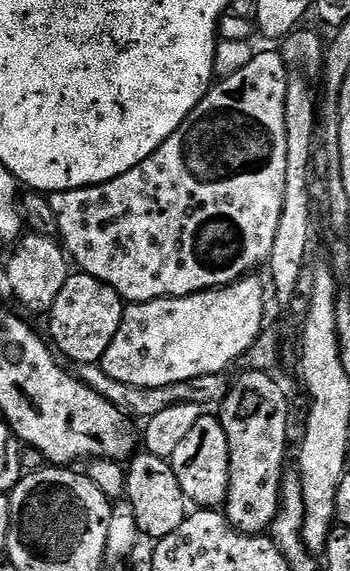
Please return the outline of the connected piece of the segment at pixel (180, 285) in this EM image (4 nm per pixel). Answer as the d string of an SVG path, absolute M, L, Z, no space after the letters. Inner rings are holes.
M280 52L257 53L242 69L234 71L230 77L216 82L205 94L195 111L183 119L183 123L160 145L143 163L131 167L123 175L105 181L101 185L88 185L82 189L68 189L49 197L51 211L55 211L55 223L60 244L71 258L72 264L80 272L91 275L107 283L129 303L154 301L164 297L182 297L208 289L218 289L230 285L240 277L250 276L256 265L264 266L269 260L271 243L275 241L275 230L279 227L279 215L283 209L283 183L287 183L287 123L285 104L287 103L287 79L290 70Z

